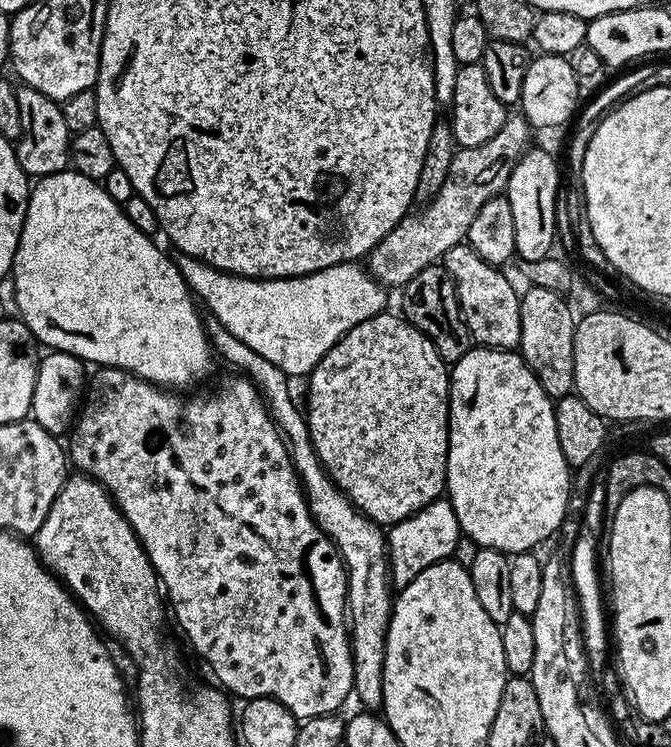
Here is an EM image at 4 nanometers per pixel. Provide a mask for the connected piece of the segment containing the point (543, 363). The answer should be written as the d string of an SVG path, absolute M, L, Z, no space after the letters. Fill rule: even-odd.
M549 286L523 289L520 298L522 310L522 338L518 349L526 366L538 378L542 390L553 401L573 395L574 382L574 330L577 317L572 316L563 295Z

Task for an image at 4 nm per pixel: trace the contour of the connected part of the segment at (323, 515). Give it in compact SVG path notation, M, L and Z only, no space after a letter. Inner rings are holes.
M205 311L202 316L204 333L208 335L208 342L212 351L226 363L239 370L247 379L255 384L261 396L264 397L272 421L280 429L280 435L288 446L288 453L292 459L300 483L304 485L304 494L308 498L308 508L316 524L336 544L340 557L344 560L344 569L348 572L348 603L346 605L346 620L350 625L350 643L352 645L352 665L354 678L352 687L355 699L360 699L361 705L376 710L384 703L382 698L382 682L384 681L384 647L388 637L388 623L392 617L394 592L390 587L388 575L388 541L386 532L381 525L373 522L352 504L351 500L340 491L340 487L332 481L323 464L320 455L314 450L312 439L308 433L308 422L303 411L296 409L292 401L290 378L274 362L262 358L262 354L250 350L246 342L234 338L214 314Z

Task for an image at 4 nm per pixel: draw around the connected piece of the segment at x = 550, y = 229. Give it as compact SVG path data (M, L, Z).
M535 148L525 152L518 166L514 166L506 189L510 210L514 213L516 256L528 262L548 258L552 252L552 243L557 243L556 191L562 185L562 172L559 167L556 169L555 158L550 153Z

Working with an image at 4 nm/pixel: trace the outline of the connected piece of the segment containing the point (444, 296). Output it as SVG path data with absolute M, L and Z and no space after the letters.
M434 263L414 274L414 278L410 278L410 282L403 285L403 292L404 319L410 321L426 338L430 338L430 342L434 342L438 354L446 362L461 360L469 348L473 347L474 341L464 321L464 315L460 313L456 284L451 274L439 263Z

